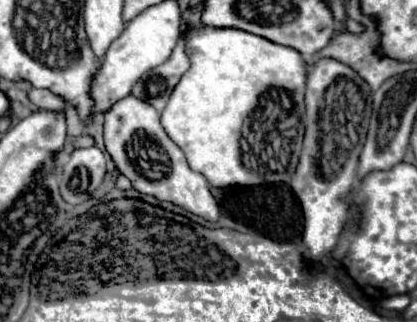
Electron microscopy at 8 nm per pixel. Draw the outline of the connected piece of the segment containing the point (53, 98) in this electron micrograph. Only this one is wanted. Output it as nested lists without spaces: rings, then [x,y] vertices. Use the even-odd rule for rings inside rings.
[[[32,89],[30,99],[40,109],[50,109],[50,111],[64,111],[66,109],[66,101],[62,101],[58,95],[50,93],[48,89]]]

